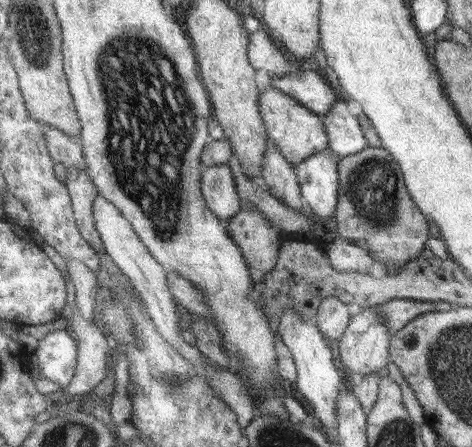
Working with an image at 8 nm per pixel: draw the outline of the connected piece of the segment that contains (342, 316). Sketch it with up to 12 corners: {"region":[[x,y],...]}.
{"region":[[331,296],[321,302],[317,326],[327,338],[343,340],[349,306]]}

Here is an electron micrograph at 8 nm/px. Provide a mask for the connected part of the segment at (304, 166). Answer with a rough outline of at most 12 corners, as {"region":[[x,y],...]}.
{"region":[[333,148],[297,164],[303,198],[321,224],[337,216]]}

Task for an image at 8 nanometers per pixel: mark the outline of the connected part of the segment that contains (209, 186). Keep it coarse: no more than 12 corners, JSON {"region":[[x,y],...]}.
{"region":[[229,166],[203,172],[209,208],[223,220],[243,210]]}

